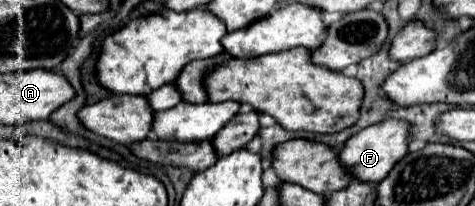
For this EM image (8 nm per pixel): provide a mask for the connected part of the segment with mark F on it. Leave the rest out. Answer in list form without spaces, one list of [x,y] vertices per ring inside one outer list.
[[[387,117],[385,121],[369,125],[367,129],[361,129],[357,135],[353,135],[343,145],[339,159],[357,179],[375,185],[383,181],[383,177],[387,177],[393,165],[401,161],[401,157],[409,153],[409,135],[411,135],[411,125],[403,125],[403,121],[395,121],[395,117]]]

